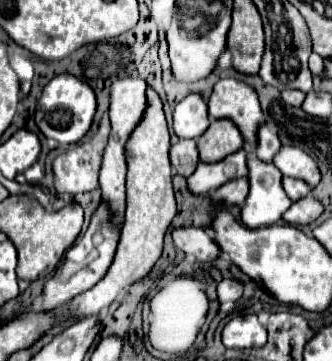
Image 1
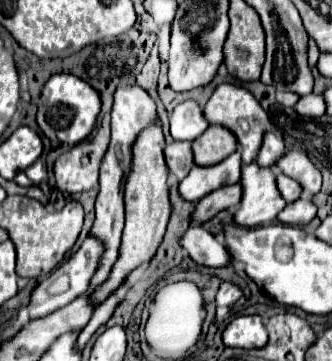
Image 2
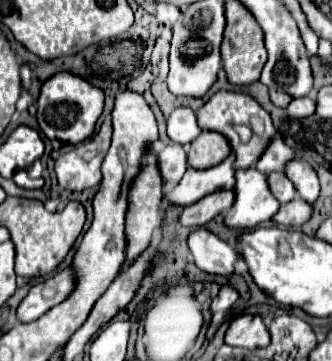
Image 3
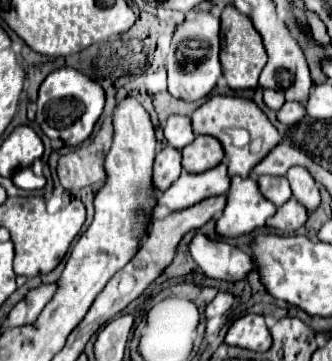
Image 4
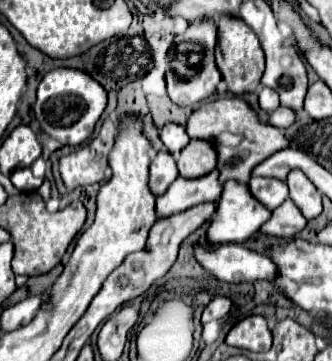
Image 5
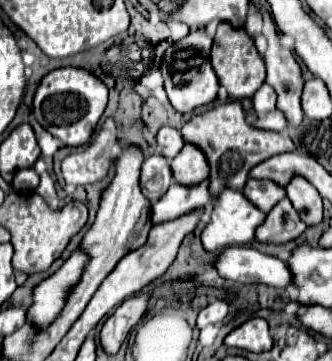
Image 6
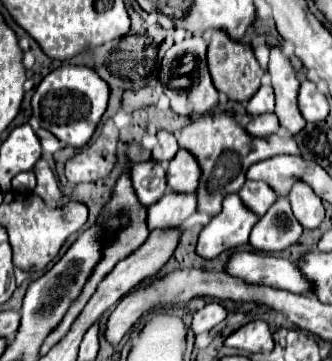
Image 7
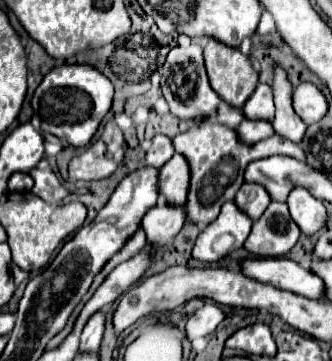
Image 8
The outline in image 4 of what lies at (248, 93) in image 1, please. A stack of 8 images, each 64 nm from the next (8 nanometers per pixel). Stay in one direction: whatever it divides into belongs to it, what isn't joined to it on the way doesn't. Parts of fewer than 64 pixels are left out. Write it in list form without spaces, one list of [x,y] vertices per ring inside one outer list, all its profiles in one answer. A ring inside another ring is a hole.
[[[212,96],[208,102],[204,102],[192,116],[192,130],[196,136],[214,136],[222,142],[224,148],[224,162],[228,164],[228,176],[242,176],[248,178],[252,168],[264,160],[264,156],[268,156],[268,152],[272,148],[276,148],[282,142],[282,136],[278,132],[278,128],[264,116],[264,112],[248,98],[240,98],[240,96]],[[228,128],[246,128],[250,132],[250,142],[242,148],[232,146],[228,134],[224,134],[224,130]]]

